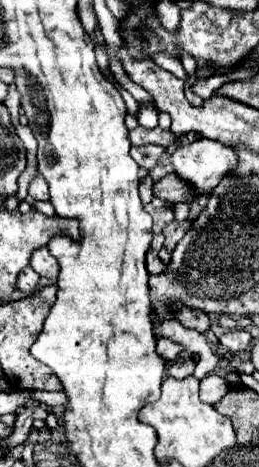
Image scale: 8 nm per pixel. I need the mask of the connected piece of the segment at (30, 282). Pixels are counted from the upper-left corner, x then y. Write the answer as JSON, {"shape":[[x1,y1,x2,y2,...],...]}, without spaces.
{"shape":[[27,267,23,273,19,273,19,289,25,291,25,293,35,293,37,291,37,285,39,285,39,275]]}

